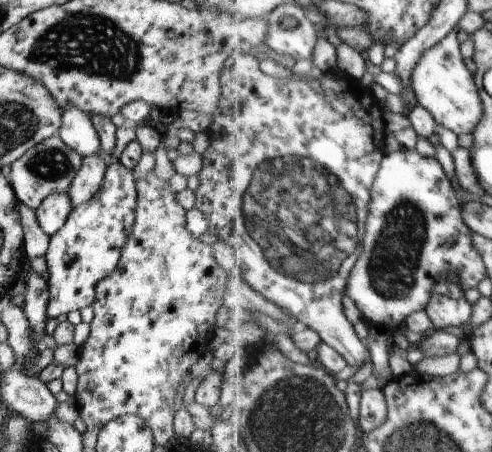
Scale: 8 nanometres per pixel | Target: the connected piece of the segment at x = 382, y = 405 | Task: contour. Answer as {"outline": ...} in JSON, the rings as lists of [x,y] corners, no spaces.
{"outline":[[[383,388],[362,391],[359,429],[361,434],[372,433],[386,421],[388,403]]]}

